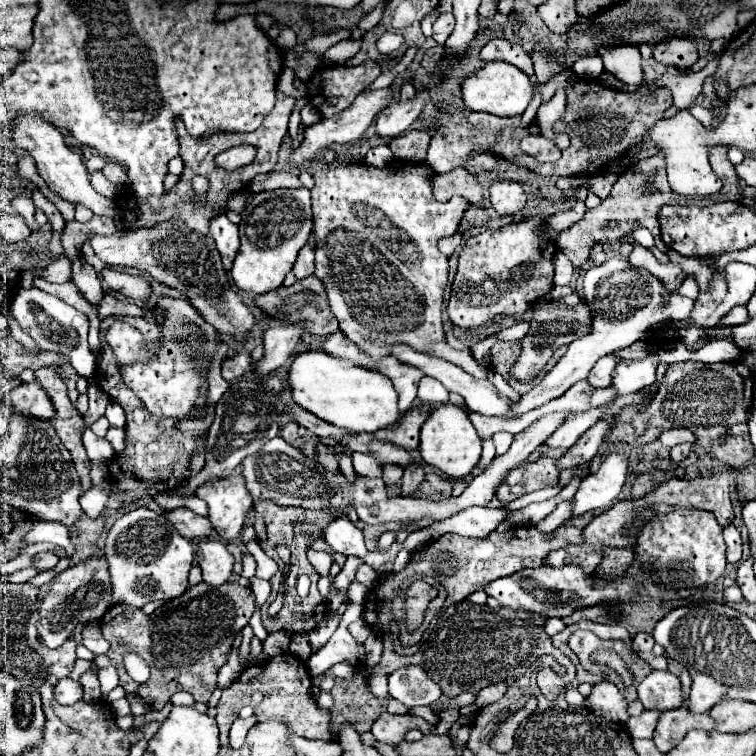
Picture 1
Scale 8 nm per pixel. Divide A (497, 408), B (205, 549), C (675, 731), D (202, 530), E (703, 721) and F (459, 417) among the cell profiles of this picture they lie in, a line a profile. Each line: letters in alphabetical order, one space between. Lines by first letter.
A
B
C E
D
F

